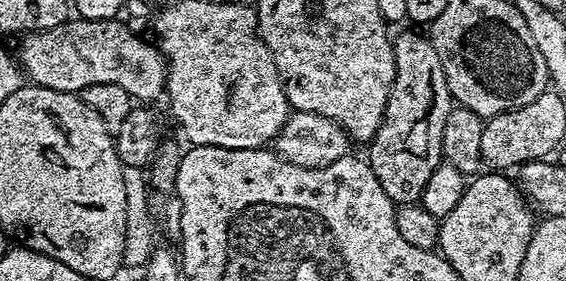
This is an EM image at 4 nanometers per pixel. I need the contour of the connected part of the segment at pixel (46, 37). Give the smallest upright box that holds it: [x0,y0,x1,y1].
[16,17,166,104]

